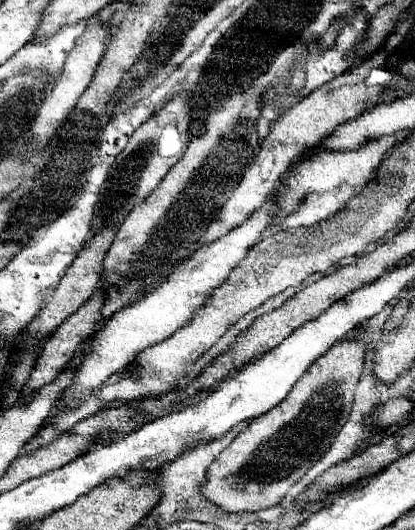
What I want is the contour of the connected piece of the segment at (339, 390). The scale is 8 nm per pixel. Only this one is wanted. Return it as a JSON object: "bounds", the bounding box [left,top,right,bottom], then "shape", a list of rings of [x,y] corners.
{"bounds":[200,341,364,513],"shape":[[[342,341],[330,347],[330,351],[322,355],[322,359],[316,359],[310,365],[310,369],[294,385],[294,391],[290,391],[290,395],[286,395],[286,399],[278,403],[274,411],[268,411],[266,415],[260,415],[258,419],[250,421],[250,425],[218,455],[218,459],[206,471],[206,481],[200,487],[202,495],[218,503],[222,509],[236,513],[260,511],[278,505],[288,493],[288,489],[330,449],[330,443],[334,443],[338,431],[348,419],[354,399],[354,389],[360,379],[362,367],[364,367],[362,343]]]}

